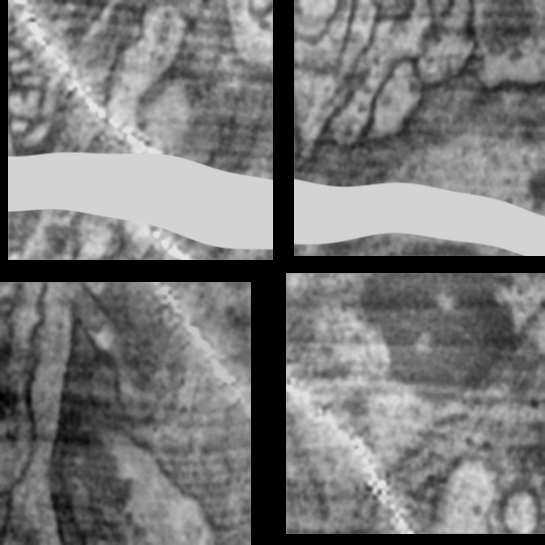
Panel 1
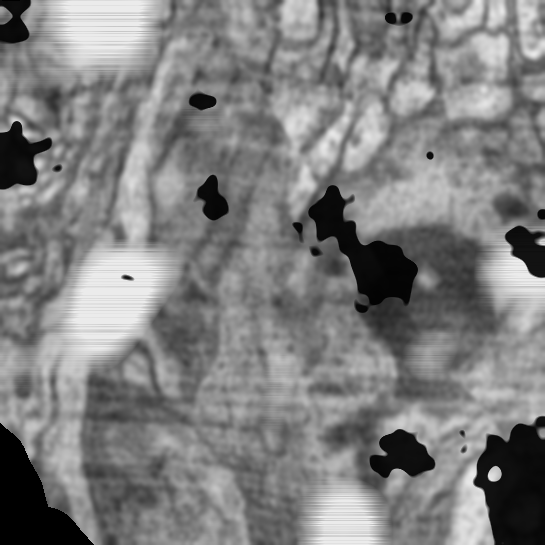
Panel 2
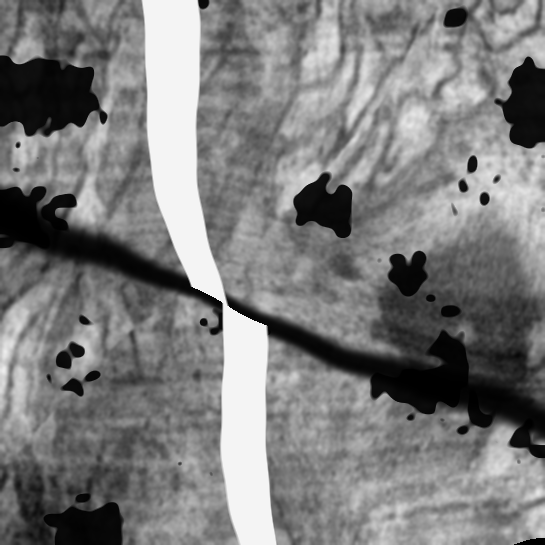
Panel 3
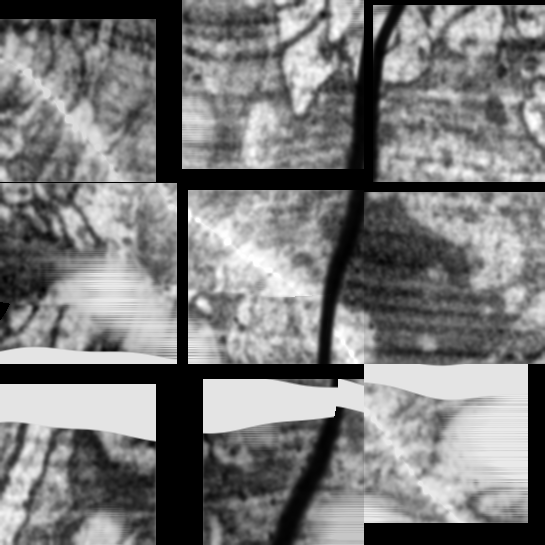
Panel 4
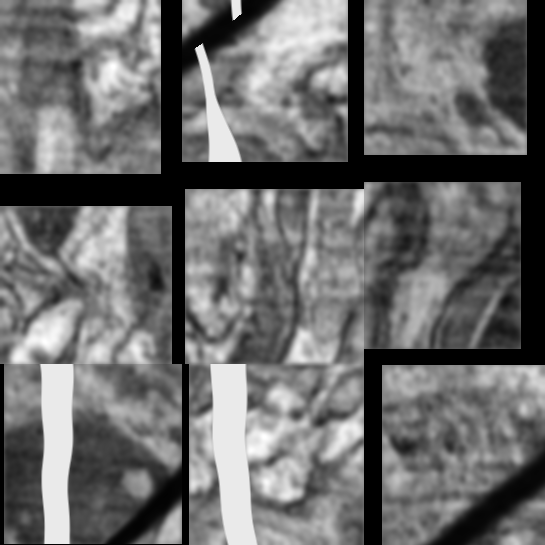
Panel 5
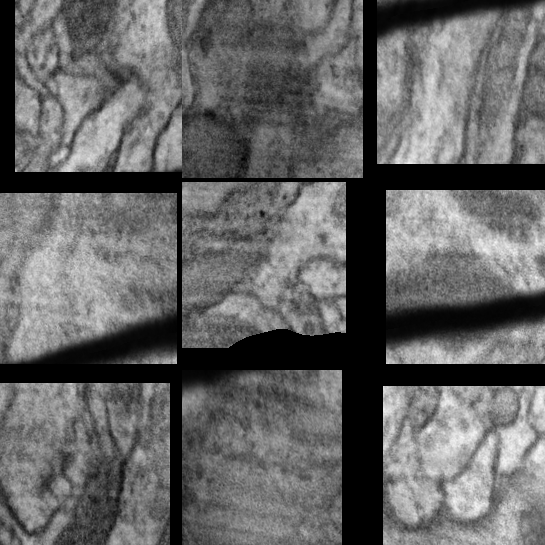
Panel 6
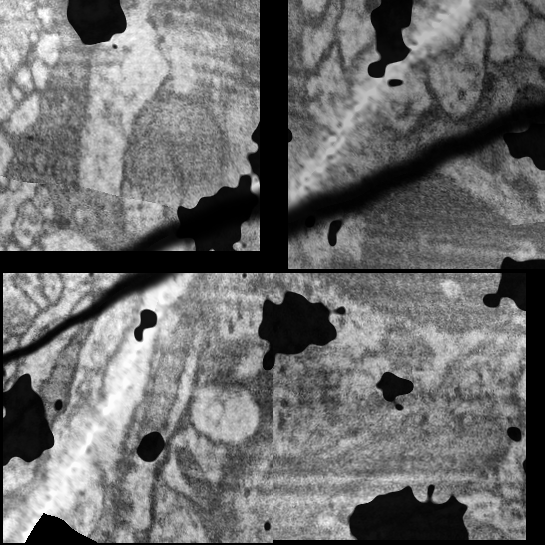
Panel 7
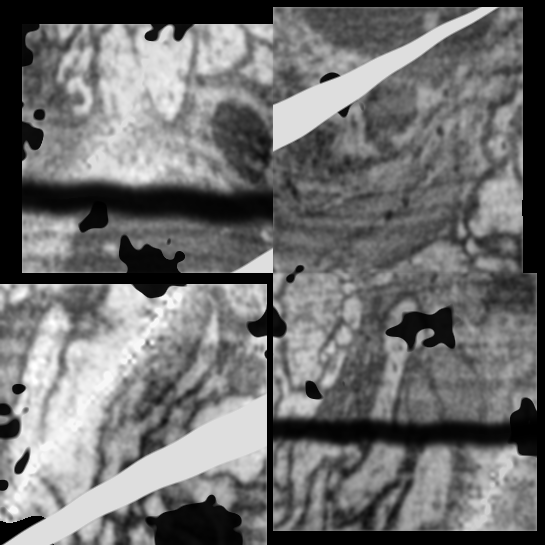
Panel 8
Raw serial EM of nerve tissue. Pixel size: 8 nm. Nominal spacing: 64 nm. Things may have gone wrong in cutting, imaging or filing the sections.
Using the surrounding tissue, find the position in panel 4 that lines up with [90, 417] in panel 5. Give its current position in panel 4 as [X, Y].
[379, 198]

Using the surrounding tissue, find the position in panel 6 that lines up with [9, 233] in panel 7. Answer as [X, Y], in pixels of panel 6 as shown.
[25, 69]

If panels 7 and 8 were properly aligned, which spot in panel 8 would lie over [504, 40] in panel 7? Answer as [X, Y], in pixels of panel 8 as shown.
[212, 60]

